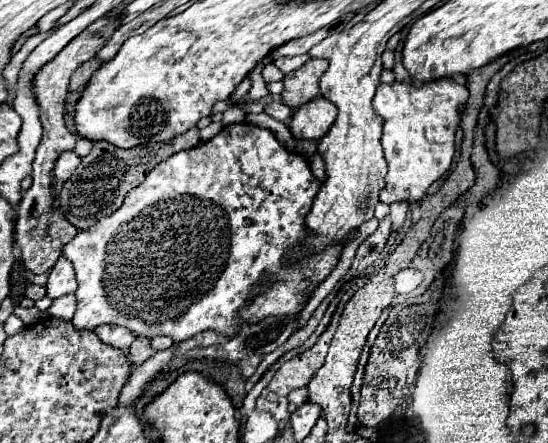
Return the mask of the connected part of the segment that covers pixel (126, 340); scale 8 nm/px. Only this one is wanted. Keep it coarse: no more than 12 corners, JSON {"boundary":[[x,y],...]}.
{"boundary":[[119,325],[95,329],[99,339],[111,347],[131,347],[135,335]]}

